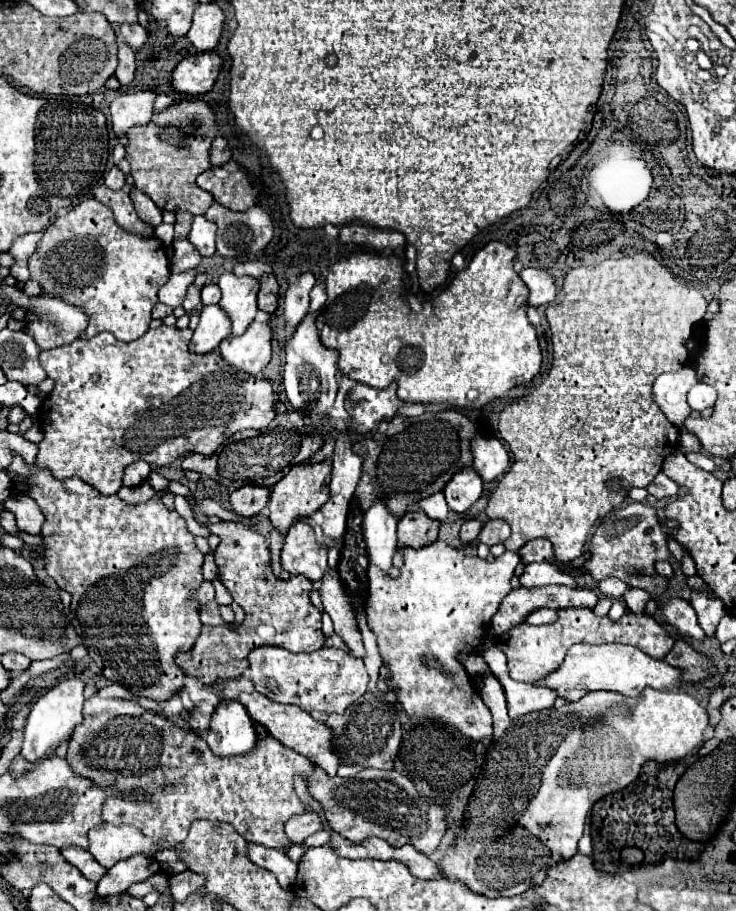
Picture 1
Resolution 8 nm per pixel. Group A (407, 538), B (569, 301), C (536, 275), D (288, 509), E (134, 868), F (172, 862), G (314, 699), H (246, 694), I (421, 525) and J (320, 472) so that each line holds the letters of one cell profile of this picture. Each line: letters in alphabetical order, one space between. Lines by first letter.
A I
B
C
D J
E
F
G
H

